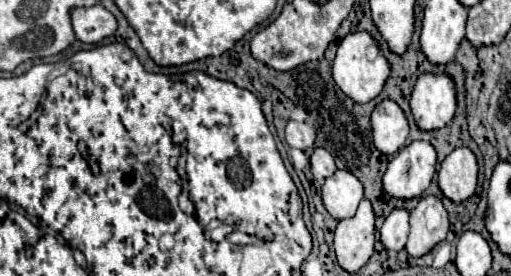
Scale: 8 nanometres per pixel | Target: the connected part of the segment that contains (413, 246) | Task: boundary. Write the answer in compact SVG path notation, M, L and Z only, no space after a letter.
M435 196L421 198L417 208L409 216L411 216L409 220L411 232L405 246L409 256L415 256L415 258L425 256L427 252L431 252L435 244L445 240L449 232L449 218L439 198Z

